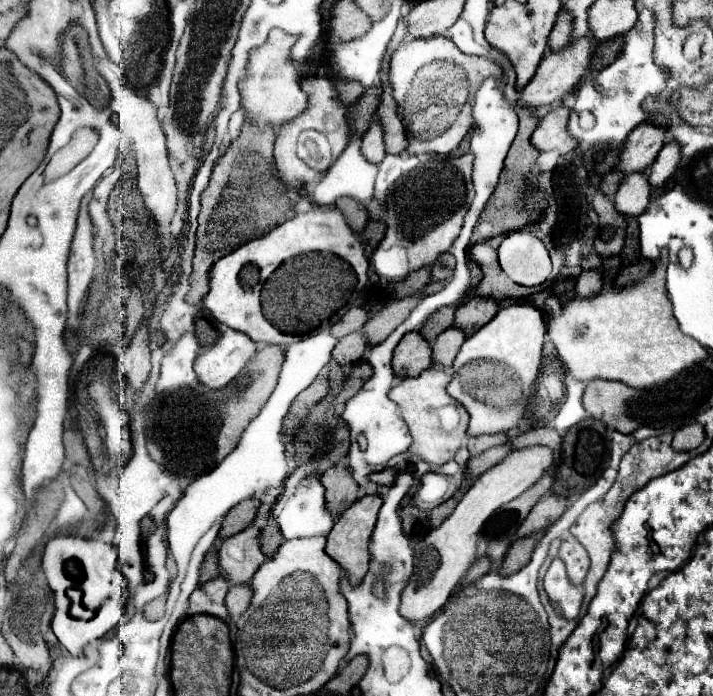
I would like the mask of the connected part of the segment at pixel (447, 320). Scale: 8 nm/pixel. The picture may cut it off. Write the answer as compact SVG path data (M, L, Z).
M447 305L447 307L441 307L439 311L435 311L427 323L419 329L419 333L427 339L427 341L433 341L439 333L443 333L445 329L449 329L453 325L453 313L455 313L455 305Z

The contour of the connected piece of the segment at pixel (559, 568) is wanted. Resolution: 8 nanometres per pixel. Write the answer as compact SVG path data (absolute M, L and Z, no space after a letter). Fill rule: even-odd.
M553 559L551 567L547 569L545 579L543 579L543 589L547 591L551 601L559 603L559 609L565 615L565 619L577 617L579 607L581 607L581 599L583 599L583 589L569 583L561 559Z

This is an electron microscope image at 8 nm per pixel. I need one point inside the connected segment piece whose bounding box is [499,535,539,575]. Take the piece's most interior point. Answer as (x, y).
(518, 555)

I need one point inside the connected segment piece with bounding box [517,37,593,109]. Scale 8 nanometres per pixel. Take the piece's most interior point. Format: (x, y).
(558, 73)

